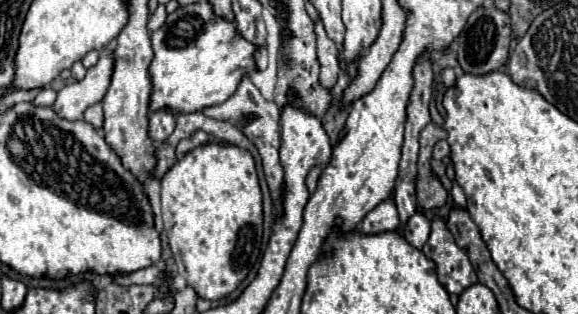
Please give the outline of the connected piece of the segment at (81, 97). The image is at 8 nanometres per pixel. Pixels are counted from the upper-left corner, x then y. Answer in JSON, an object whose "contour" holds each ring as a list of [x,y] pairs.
{"contour":[[[104,49],[100,53],[98,63],[86,71],[86,77],[82,81],[74,81],[58,93],[58,99],[52,109],[68,121],[82,119],[86,107],[104,99],[110,87],[112,69],[114,69],[114,51]]]}

